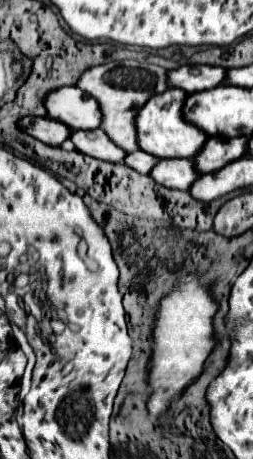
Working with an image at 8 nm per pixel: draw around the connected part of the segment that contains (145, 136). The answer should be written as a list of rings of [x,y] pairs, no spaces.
[[[173,88],[163,94],[153,96],[139,110],[139,114],[137,114],[137,140],[139,140],[141,150],[145,150],[157,158],[193,158],[199,154],[201,146],[205,146],[209,136],[183,118],[185,98],[187,98],[185,90]]]

